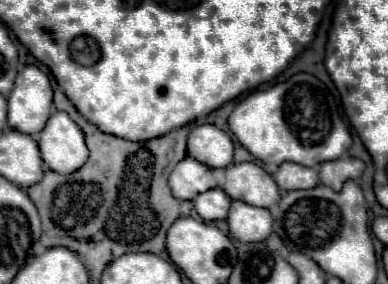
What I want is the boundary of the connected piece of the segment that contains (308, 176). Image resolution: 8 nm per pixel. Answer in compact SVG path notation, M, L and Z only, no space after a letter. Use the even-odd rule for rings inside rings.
M285 162L279 166L279 172L275 174L275 182L281 190L305 190L319 184L317 170L305 168L301 164Z

